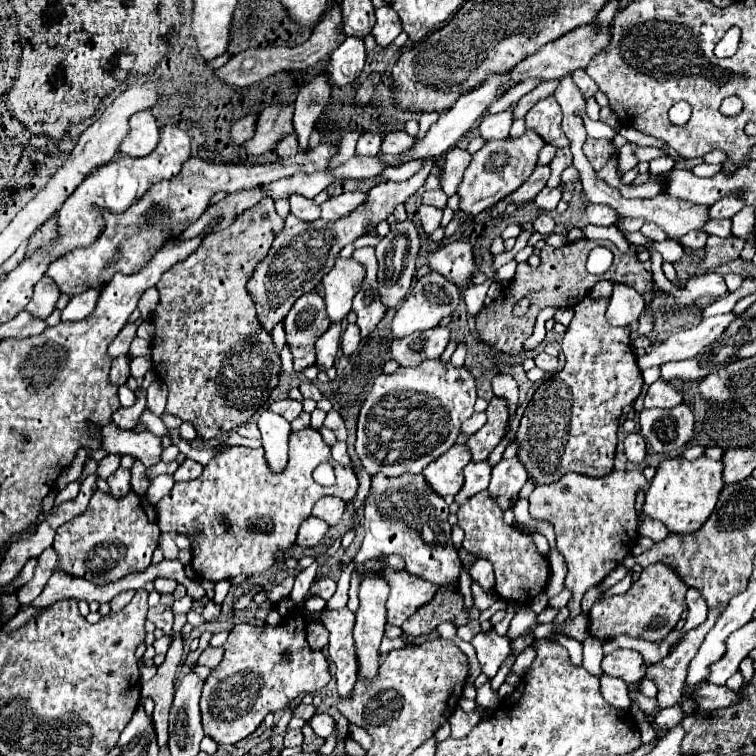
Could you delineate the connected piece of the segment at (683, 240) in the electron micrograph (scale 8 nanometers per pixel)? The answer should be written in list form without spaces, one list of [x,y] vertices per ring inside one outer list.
[[[690,231],[690,233],[686,233],[684,237],[680,237],[676,241],[686,249],[696,251],[696,249],[702,249],[706,245],[706,239],[708,239],[708,235],[704,231]]]

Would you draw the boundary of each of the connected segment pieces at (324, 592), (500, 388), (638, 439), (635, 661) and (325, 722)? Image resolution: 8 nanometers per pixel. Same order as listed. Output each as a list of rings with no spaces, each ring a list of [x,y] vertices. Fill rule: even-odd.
[[[324,577],[318,580],[314,580],[310,590],[306,596],[306,599],[311,596],[317,595],[328,601],[336,590],[336,582],[328,577]]]
[[[498,373],[498,375],[492,377],[492,391],[494,391],[496,397],[502,397],[508,403],[508,413],[510,413],[510,421],[512,421],[516,405],[518,405],[518,385],[516,385],[516,381],[506,373]]]
[[[630,433],[624,439],[624,455],[630,463],[642,463],[646,457],[646,443],[640,433]]]
[[[616,649],[614,653],[602,659],[602,671],[620,677],[626,683],[636,683],[646,675],[646,663],[638,651],[632,649]]]
[[[318,713],[318,715],[314,715],[314,717],[310,719],[310,727],[314,729],[314,733],[316,733],[318,737],[326,739],[326,737],[334,731],[336,721],[334,721],[328,713]]]

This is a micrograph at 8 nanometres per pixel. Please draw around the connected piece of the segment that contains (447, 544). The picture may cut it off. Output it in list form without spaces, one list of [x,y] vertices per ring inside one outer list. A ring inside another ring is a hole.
[[[422,473],[400,475],[394,479],[372,475],[370,493],[364,501],[366,535],[360,551],[354,557],[355,566],[364,563],[366,559],[398,553],[404,557],[406,569],[426,581],[436,585],[450,585],[452,581],[458,581],[460,559],[450,541],[452,527],[448,523],[448,515],[450,511],[446,501],[430,491],[430,487],[426,487]]]

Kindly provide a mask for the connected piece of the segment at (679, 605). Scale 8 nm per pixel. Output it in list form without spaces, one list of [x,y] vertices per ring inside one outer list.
[[[654,563],[646,567],[638,581],[622,595],[602,597],[590,609],[590,633],[600,641],[614,635],[630,635],[646,641],[662,641],[678,623],[680,615],[686,611],[686,587],[682,579],[664,563]]]

